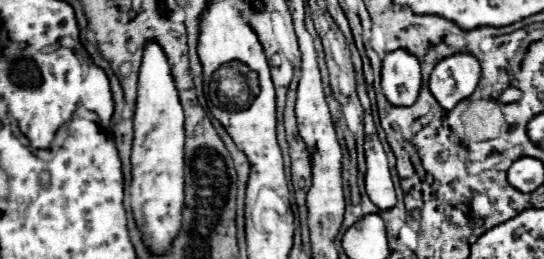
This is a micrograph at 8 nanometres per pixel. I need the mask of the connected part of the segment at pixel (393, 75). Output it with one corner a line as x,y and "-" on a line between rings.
394,50
382,58
382,92
394,106
412,106
420,92
420,62
408,50

